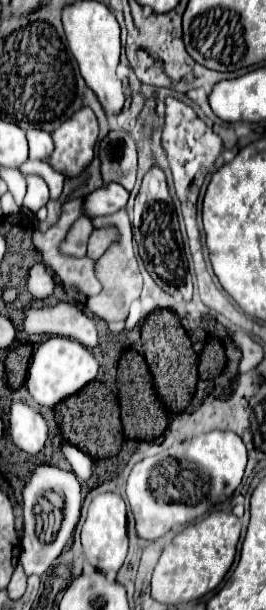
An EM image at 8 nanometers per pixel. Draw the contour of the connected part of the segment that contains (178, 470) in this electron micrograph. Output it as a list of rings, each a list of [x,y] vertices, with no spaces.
[[[213,430],[207,434],[199,434],[195,438],[183,440],[181,444],[171,446],[169,450],[149,456],[139,464],[135,464],[127,480],[127,500],[137,522],[139,538],[157,540],[163,534],[167,534],[175,524],[193,522],[195,518],[209,512],[215,502],[223,502],[233,494],[233,490],[239,486],[243,478],[245,464],[247,464],[247,452],[245,452],[243,440],[235,432],[223,432],[223,430]]]

